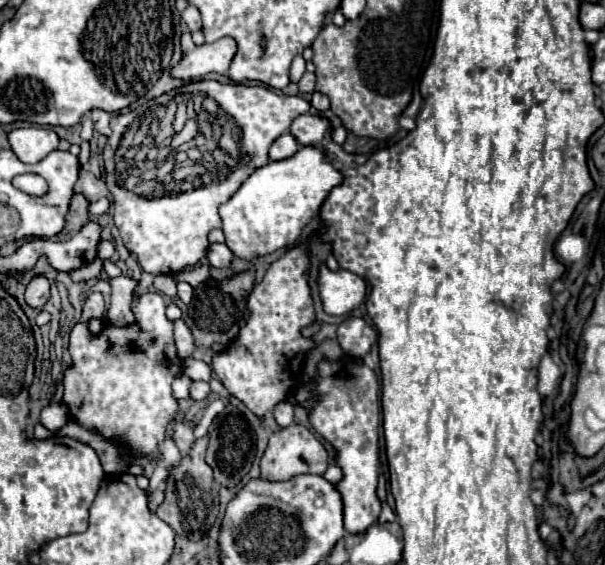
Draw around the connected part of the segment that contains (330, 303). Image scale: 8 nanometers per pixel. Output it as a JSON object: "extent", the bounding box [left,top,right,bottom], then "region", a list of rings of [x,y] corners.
{"extent":[318,264,366,316],"region":[[[326,264],[318,270],[318,294],[324,312],[342,316],[358,308],[366,296],[366,282],[344,268],[330,270]]]}

